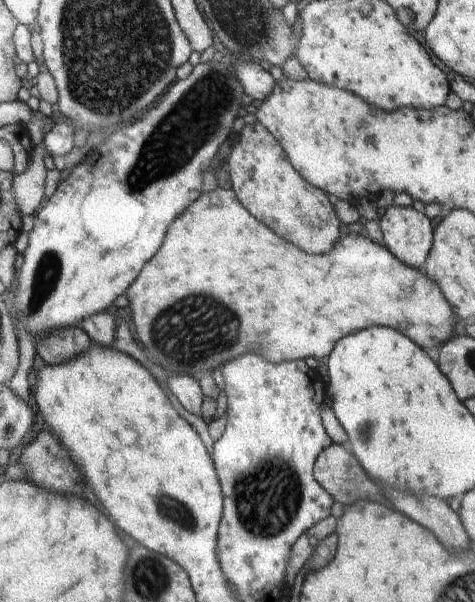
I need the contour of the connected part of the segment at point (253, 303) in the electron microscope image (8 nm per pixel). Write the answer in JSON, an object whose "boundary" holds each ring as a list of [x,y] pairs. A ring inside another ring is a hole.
{"boundary":[[[220,187],[214,188],[208,192],[200,193],[200,196],[184,210],[183,214],[176,217],[174,224],[168,229],[166,238],[164,239],[163,247],[156,253],[156,256],[152,260],[148,261],[148,264],[144,266],[140,276],[136,279],[134,284],[126,291],[126,297],[130,302],[129,307],[131,309],[131,318],[137,332],[139,340],[144,345],[145,349],[150,348],[154,352],[154,360],[158,364],[162,364],[166,370],[170,370],[174,376],[190,376],[194,374],[194,378],[197,380],[196,374],[202,372],[202,370],[212,370],[216,366],[220,366],[222,362],[230,360],[230,358],[236,358],[238,354],[242,352],[248,352],[258,348],[258,354],[266,358],[266,362],[272,360],[272,364],[278,364],[279,362],[291,361],[291,360],[304,360],[304,358],[314,358],[318,362],[318,372],[323,378],[323,382],[328,383],[328,376],[326,376],[326,361],[328,354],[336,340],[340,340],[347,334],[364,330],[372,326],[388,327],[396,332],[402,334],[411,340],[418,348],[422,350],[428,350],[432,346],[438,346],[450,339],[452,334],[452,326],[454,326],[454,312],[450,308],[450,304],[444,300],[442,292],[438,290],[438,286],[428,280],[424,274],[418,272],[418,269],[410,268],[406,264],[402,264],[399,260],[396,260],[386,248],[374,244],[372,240],[368,240],[368,237],[364,234],[351,233],[346,236],[340,236],[334,244],[332,244],[332,250],[328,254],[322,254],[322,256],[312,256],[312,254],[306,254],[302,250],[298,250],[296,246],[284,242],[282,238],[278,238],[274,232],[270,232],[266,226],[262,226],[260,222],[256,222],[240,204],[238,198],[232,189],[222,189]]]}

